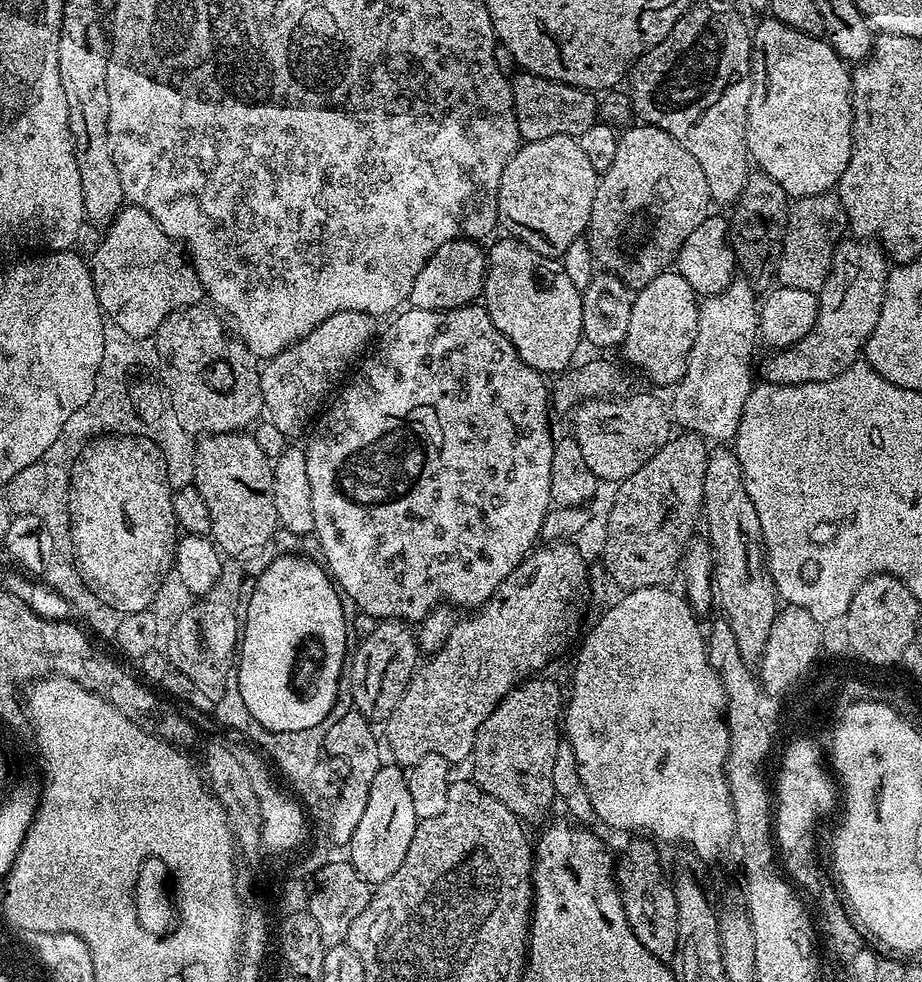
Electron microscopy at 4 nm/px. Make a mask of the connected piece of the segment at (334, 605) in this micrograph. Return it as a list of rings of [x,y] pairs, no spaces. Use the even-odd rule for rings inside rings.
[[[280,556],[277,560],[270,561],[265,566],[264,573],[255,577],[256,585],[254,586],[254,592],[246,600],[246,611],[242,616],[242,635],[238,649],[238,667],[235,669],[234,676],[238,680],[238,686],[241,687],[242,702],[245,703],[247,710],[250,710],[257,722],[262,727],[267,728],[269,732],[309,729],[312,726],[318,726],[324,719],[331,717],[334,712],[339,678],[346,663],[346,657],[350,652],[350,644],[348,648],[350,624],[346,616],[344,620],[345,601],[342,599],[337,585],[334,583],[331,575],[319,563],[317,564],[312,560],[307,560],[304,556]]]

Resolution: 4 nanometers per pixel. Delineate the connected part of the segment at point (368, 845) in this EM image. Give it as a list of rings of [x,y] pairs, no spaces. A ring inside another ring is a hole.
[[[388,762],[380,767],[370,784],[370,798],[366,798],[366,810],[362,810],[358,830],[352,835],[350,862],[361,878],[373,885],[390,878],[390,874],[402,866],[402,858],[406,858],[406,850],[410,850],[410,838],[414,838],[418,819],[407,780],[405,769],[395,763]]]

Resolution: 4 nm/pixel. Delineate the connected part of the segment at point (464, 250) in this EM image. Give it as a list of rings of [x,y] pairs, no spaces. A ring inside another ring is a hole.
[[[451,240],[438,250],[418,270],[418,278],[414,278],[414,286],[408,295],[408,304],[422,310],[445,312],[451,308],[463,308],[471,304],[484,291],[484,274],[486,271],[485,249],[475,240]]]

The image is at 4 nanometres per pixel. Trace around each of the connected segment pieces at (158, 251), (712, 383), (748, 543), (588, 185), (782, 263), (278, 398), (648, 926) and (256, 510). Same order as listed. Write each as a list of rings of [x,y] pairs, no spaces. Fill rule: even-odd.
[[[135,206],[125,207],[117,213],[116,219],[107,225],[106,231],[108,233],[96,252],[96,261],[91,261],[90,264],[92,284],[96,287],[101,313],[111,323],[113,320],[125,332],[125,337],[133,341],[144,340],[147,336],[148,339],[155,337],[158,326],[162,326],[162,322],[172,312],[201,303],[204,288],[200,284],[196,269],[192,267],[181,245],[171,240],[158,226],[158,222],[154,222],[150,214],[146,214],[146,210]]]
[[[733,279],[724,292],[717,296],[707,297],[700,305],[698,318],[698,334],[694,338],[694,346],[686,362],[686,374],[675,385],[676,397],[670,404],[670,412],[676,415],[681,429],[687,430],[704,438],[708,442],[732,442],[736,439],[736,431],[742,418],[742,410],[746,406],[746,398],[752,393],[752,355],[758,345],[758,329],[752,324],[752,316],[758,311],[758,292],[748,283],[747,279]]]
[[[716,446],[709,451],[703,500],[704,524],[708,526],[706,538],[714,557],[714,592],[719,606],[724,607],[723,615],[730,630],[734,630],[742,658],[756,666],[766,650],[778,613],[778,593],[768,568],[758,510],[754,510],[754,502],[746,492],[741,463],[733,449]]]
[[[551,136],[521,143],[502,170],[498,190],[499,223],[509,237],[538,250],[538,254],[563,257],[570,242],[587,233],[597,183],[598,169],[582,154],[577,137]]]
[[[819,192],[813,196],[799,197],[788,210],[788,225],[784,245],[780,247],[775,279],[786,288],[819,293],[826,282],[828,271],[832,269],[832,255],[836,252],[836,245],[845,235],[844,227],[849,227],[849,224],[839,195]]]
[[[361,312],[330,314],[330,318],[326,318],[326,322],[310,330],[306,338],[302,338],[289,348],[283,348],[277,356],[271,357],[265,363],[268,364],[265,368],[263,365],[258,392],[264,398],[264,407],[270,421],[284,436],[293,438],[304,427],[305,429],[309,427],[310,421],[321,411],[325,401],[345,379],[354,361],[363,357],[366,349],[373,343],[377,335],[376,324],[378,324],[377,317]],[[344,371],[346,371],[345,376]],[[308,419],[310,419],[309,424]]]
[[[632,838],[614,864],[616,883],[620,885],[620,897],[626,910],[626,922],[634,930],[634,938],[654,954],[654,958],[665,962],[676,959],[678,942],[678,902],[674,902],[674,890],[669,873],[664,873],[657,845],[648,838]]]
[[[247,431],[213,432],[195,441],[194,486],[210,510],[211,539],[225,553],[248,554],[244,552],[262,547],[278,532],[272,465]]]

